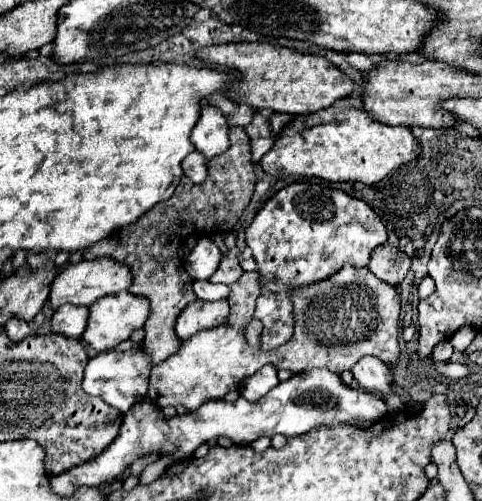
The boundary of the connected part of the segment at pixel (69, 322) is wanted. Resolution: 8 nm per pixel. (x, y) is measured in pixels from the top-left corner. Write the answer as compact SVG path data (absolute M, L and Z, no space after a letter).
M63 304L63 306L59 306L59 310L53 312L51 330L53 330L55 334L79 338L79 336L83 334L83 330L85 330L87 316L89 316L89 310L87 310L85 306Z

